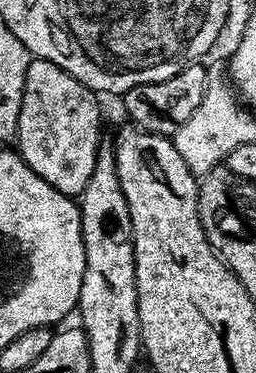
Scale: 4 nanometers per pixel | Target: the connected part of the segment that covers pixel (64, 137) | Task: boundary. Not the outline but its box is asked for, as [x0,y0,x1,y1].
[16,57,102,196]

